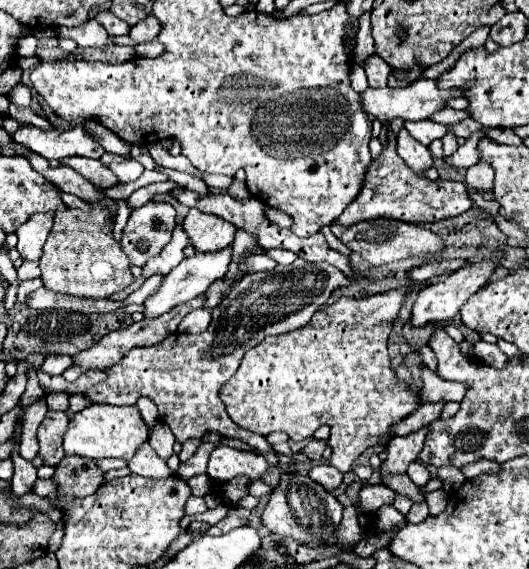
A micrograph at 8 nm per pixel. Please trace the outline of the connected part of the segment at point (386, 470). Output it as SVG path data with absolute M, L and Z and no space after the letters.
M427 426L421 428L419 432L409 434L409 436L395 436L395 438L391 438L389 444L387 444L389 456L385 458L385 462L383 462L381 468L379 468L381 476L405 474L405 472L407 472L407 466L409 466L413 460L417 460L419 452L423 450L425 434L427 434Z

